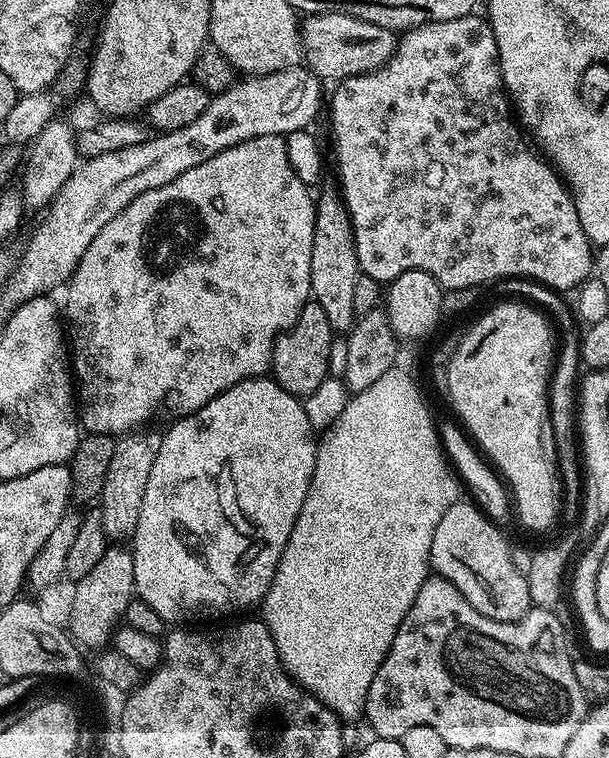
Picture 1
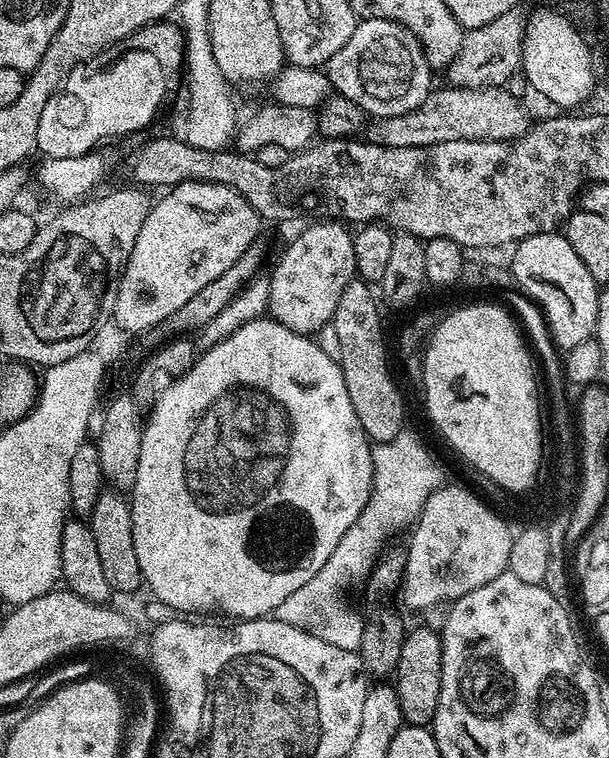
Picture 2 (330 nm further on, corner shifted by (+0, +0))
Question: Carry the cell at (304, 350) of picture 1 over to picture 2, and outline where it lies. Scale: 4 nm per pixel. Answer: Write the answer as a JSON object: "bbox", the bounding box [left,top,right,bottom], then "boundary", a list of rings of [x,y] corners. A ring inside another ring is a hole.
{"bbox":[267,218,358,336],"boundary":[[[332,218],[312,223],[316,224],[302,229],[300,236],[294,237],[289,242],[288,249],[281,254],[280,261],[276,264],[276,273],[270,276],[272,293],[268,299],[267,311],[267,315],[282,326],[286,326],[286,330],[294,330],[294,334],[303,336],[312,336],[322,326],[332,322],[334,310],[338,310],[338,300],[342,298],[342,290],[358,276],[352,241],[353,233],[343,223]]]}

